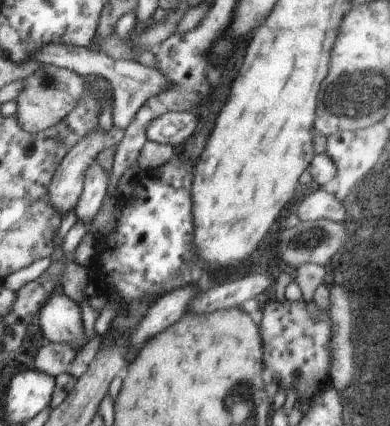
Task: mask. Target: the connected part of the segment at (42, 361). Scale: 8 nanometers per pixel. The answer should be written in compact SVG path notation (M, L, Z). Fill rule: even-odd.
M47 342L35 356L35 368L51 376L59 376L63 372L69 372L71 362L75 360L75 354L77 354L75 346Z

